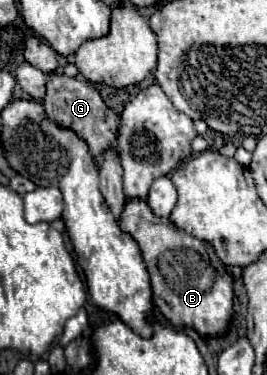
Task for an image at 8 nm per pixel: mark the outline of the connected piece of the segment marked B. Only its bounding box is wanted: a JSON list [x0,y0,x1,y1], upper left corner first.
[119,200,235,336]

